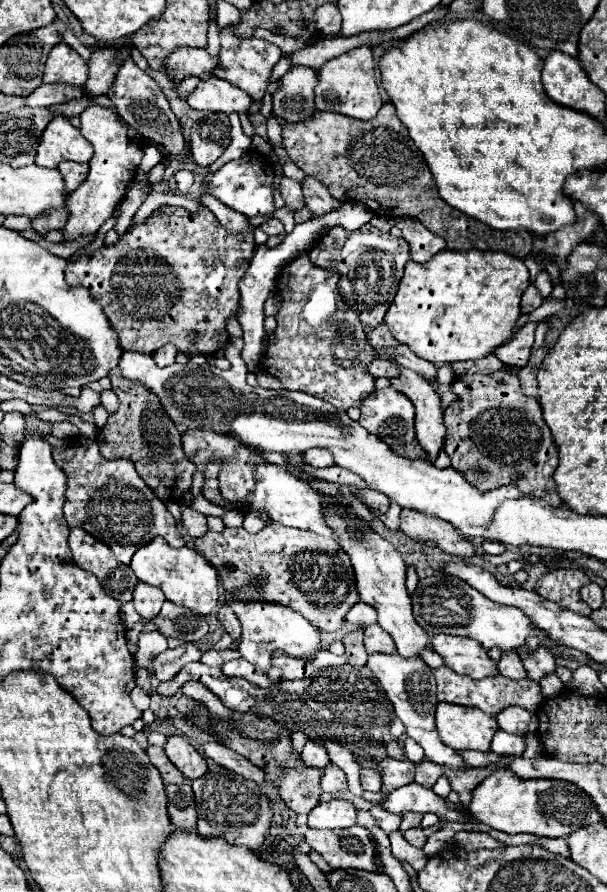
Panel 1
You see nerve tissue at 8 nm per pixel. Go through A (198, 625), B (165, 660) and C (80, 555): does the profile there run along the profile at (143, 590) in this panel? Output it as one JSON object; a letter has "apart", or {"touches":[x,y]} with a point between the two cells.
{"A":{"touches":[159,611]},"B":"apart","C":{"touches":[134,590]}}

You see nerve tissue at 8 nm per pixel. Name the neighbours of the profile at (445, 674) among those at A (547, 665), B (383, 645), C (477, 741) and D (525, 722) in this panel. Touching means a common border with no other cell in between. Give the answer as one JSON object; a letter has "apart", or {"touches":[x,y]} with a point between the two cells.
{"A":{"touches":[533,680]},"B":"apart","C":{"touches":[468,706]},"D":{"touches":[515,706]}}

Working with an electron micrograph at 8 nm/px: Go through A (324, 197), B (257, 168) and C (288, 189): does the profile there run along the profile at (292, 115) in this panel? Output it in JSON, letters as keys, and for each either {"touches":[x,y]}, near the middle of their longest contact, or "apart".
{"A":"apart","B":"apart","C":"apart"}

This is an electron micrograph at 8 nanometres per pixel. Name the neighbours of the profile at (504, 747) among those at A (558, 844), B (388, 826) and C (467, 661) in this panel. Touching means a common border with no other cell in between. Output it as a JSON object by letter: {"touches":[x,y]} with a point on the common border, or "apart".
{"A":"apart","B":"apart","C":"apart"}

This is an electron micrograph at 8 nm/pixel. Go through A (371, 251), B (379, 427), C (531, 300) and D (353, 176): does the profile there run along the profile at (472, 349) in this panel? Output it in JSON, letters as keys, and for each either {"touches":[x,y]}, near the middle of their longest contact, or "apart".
{"A":{"touches":[395,293]},"B":"apart","C":{"touches":[520,299]},"D":{"touches":[485,250]}}

